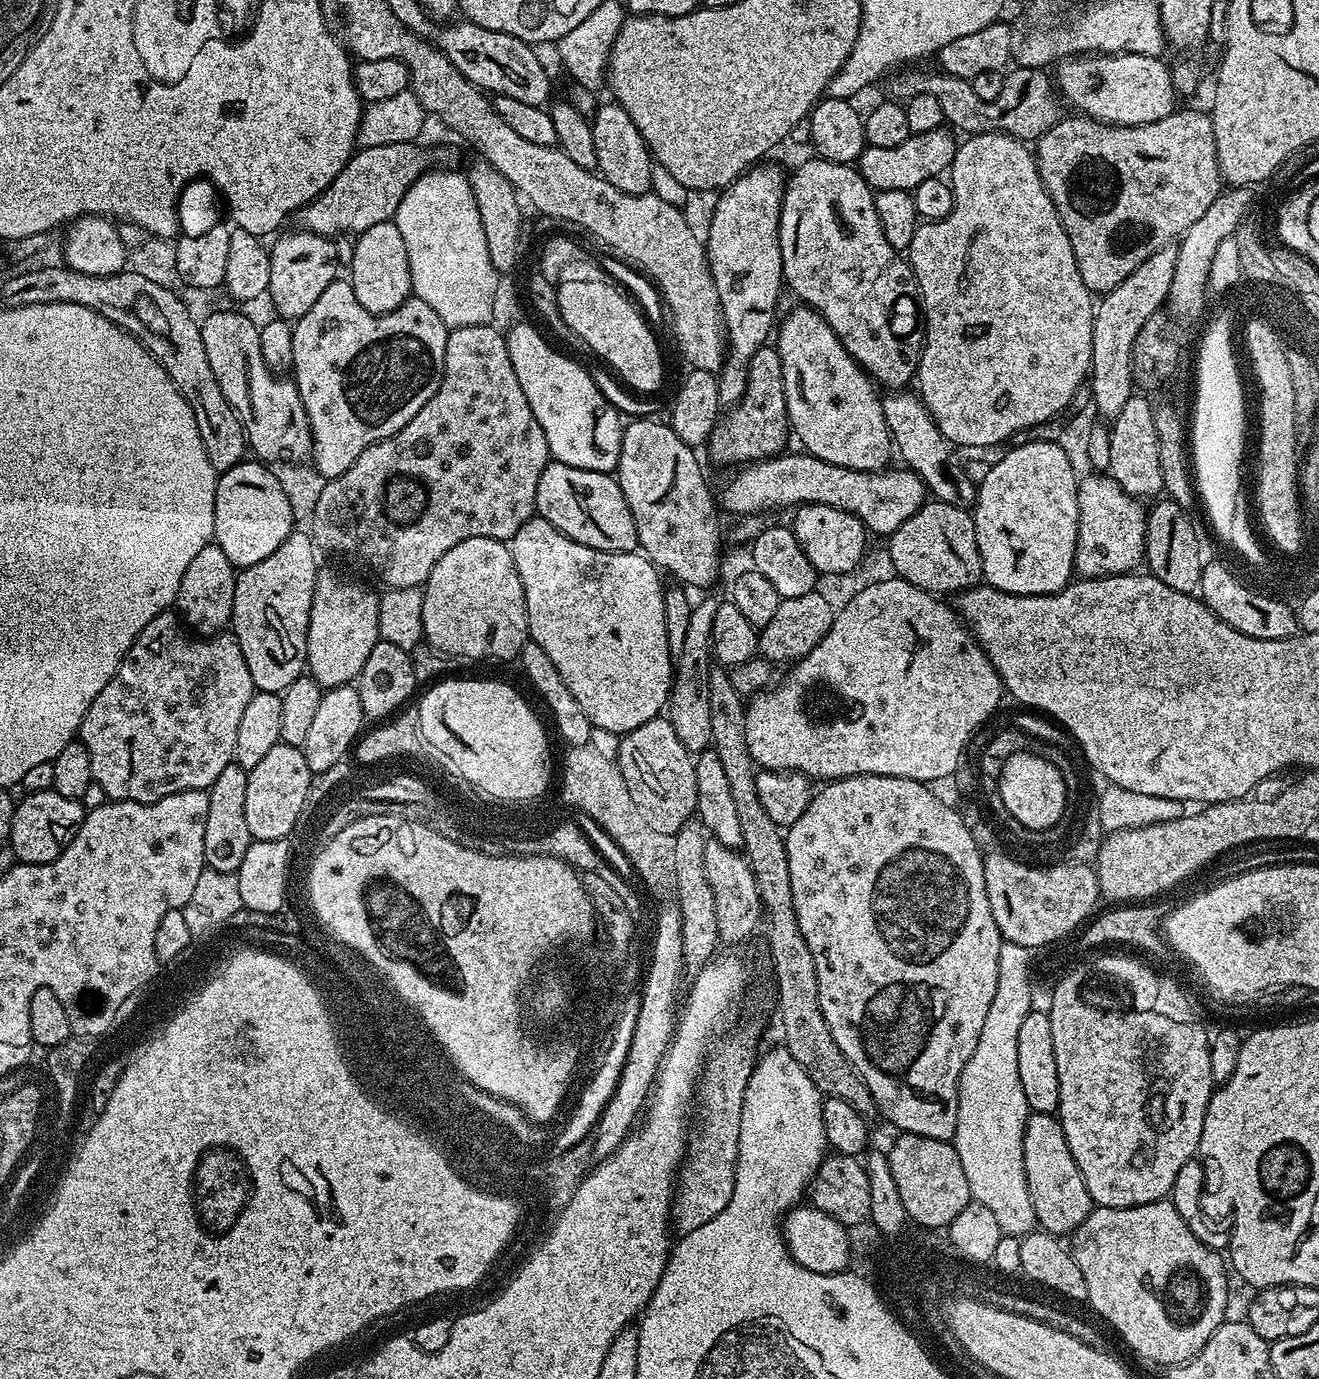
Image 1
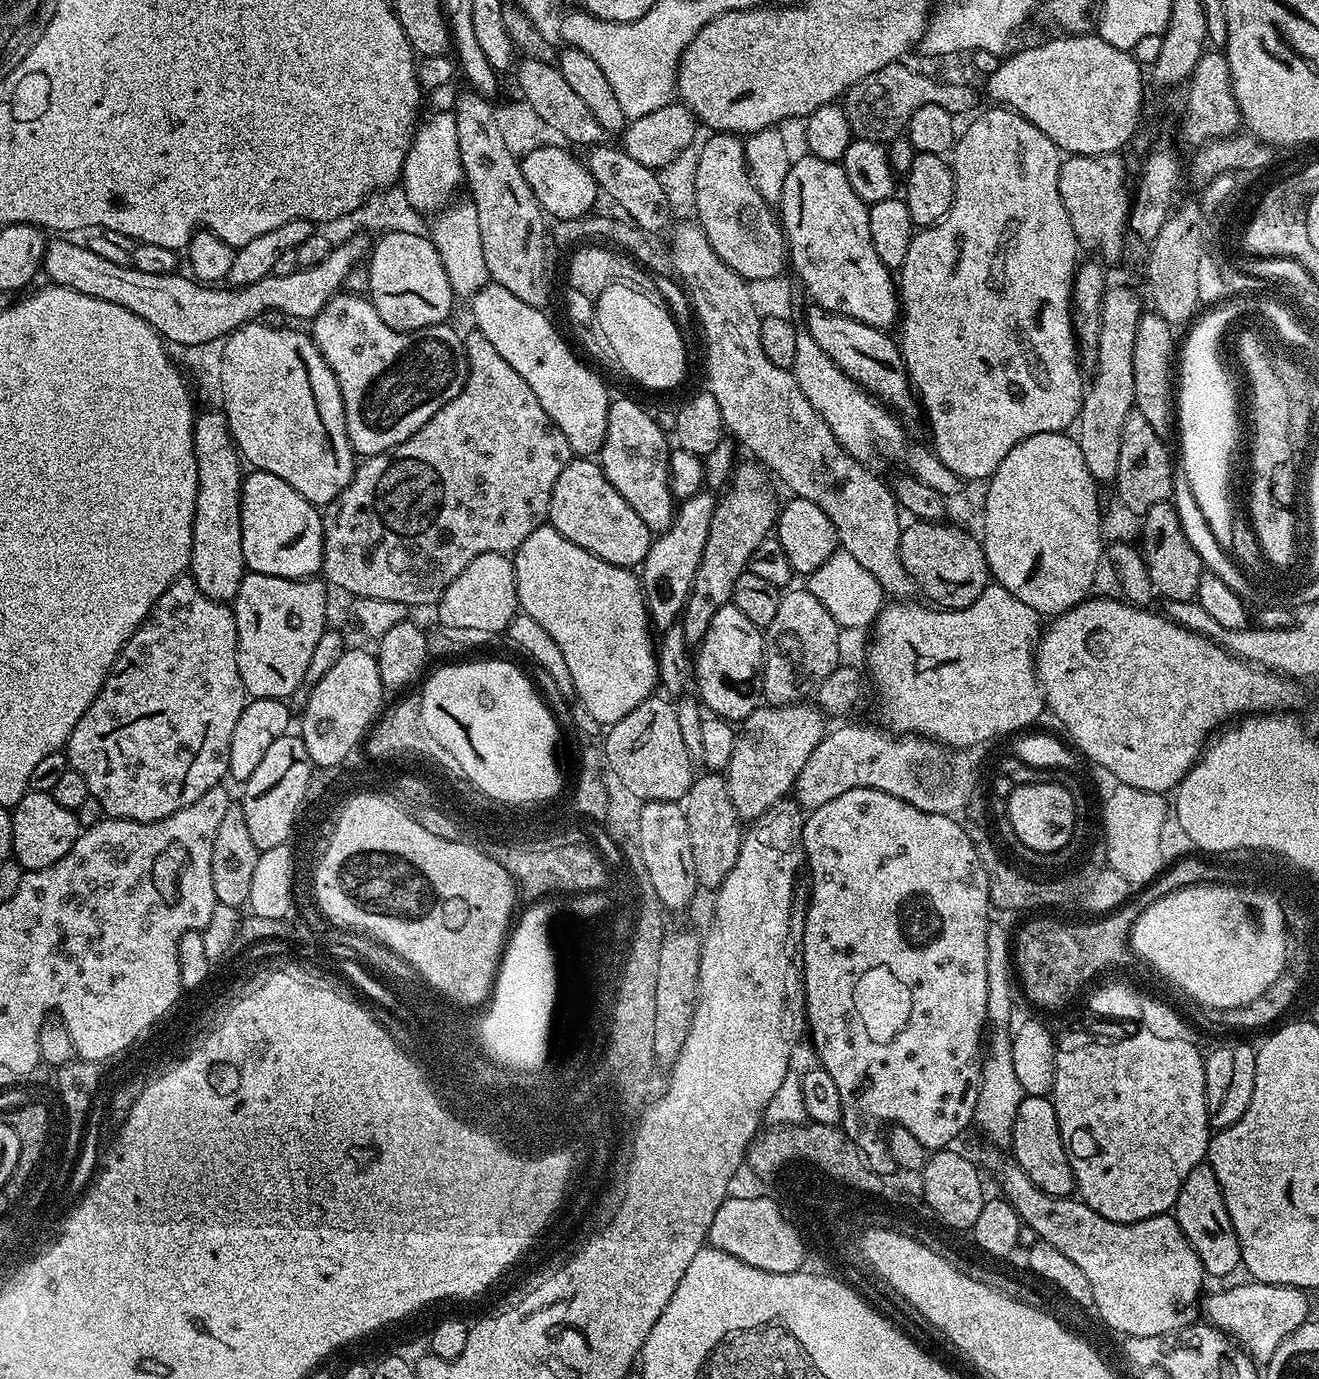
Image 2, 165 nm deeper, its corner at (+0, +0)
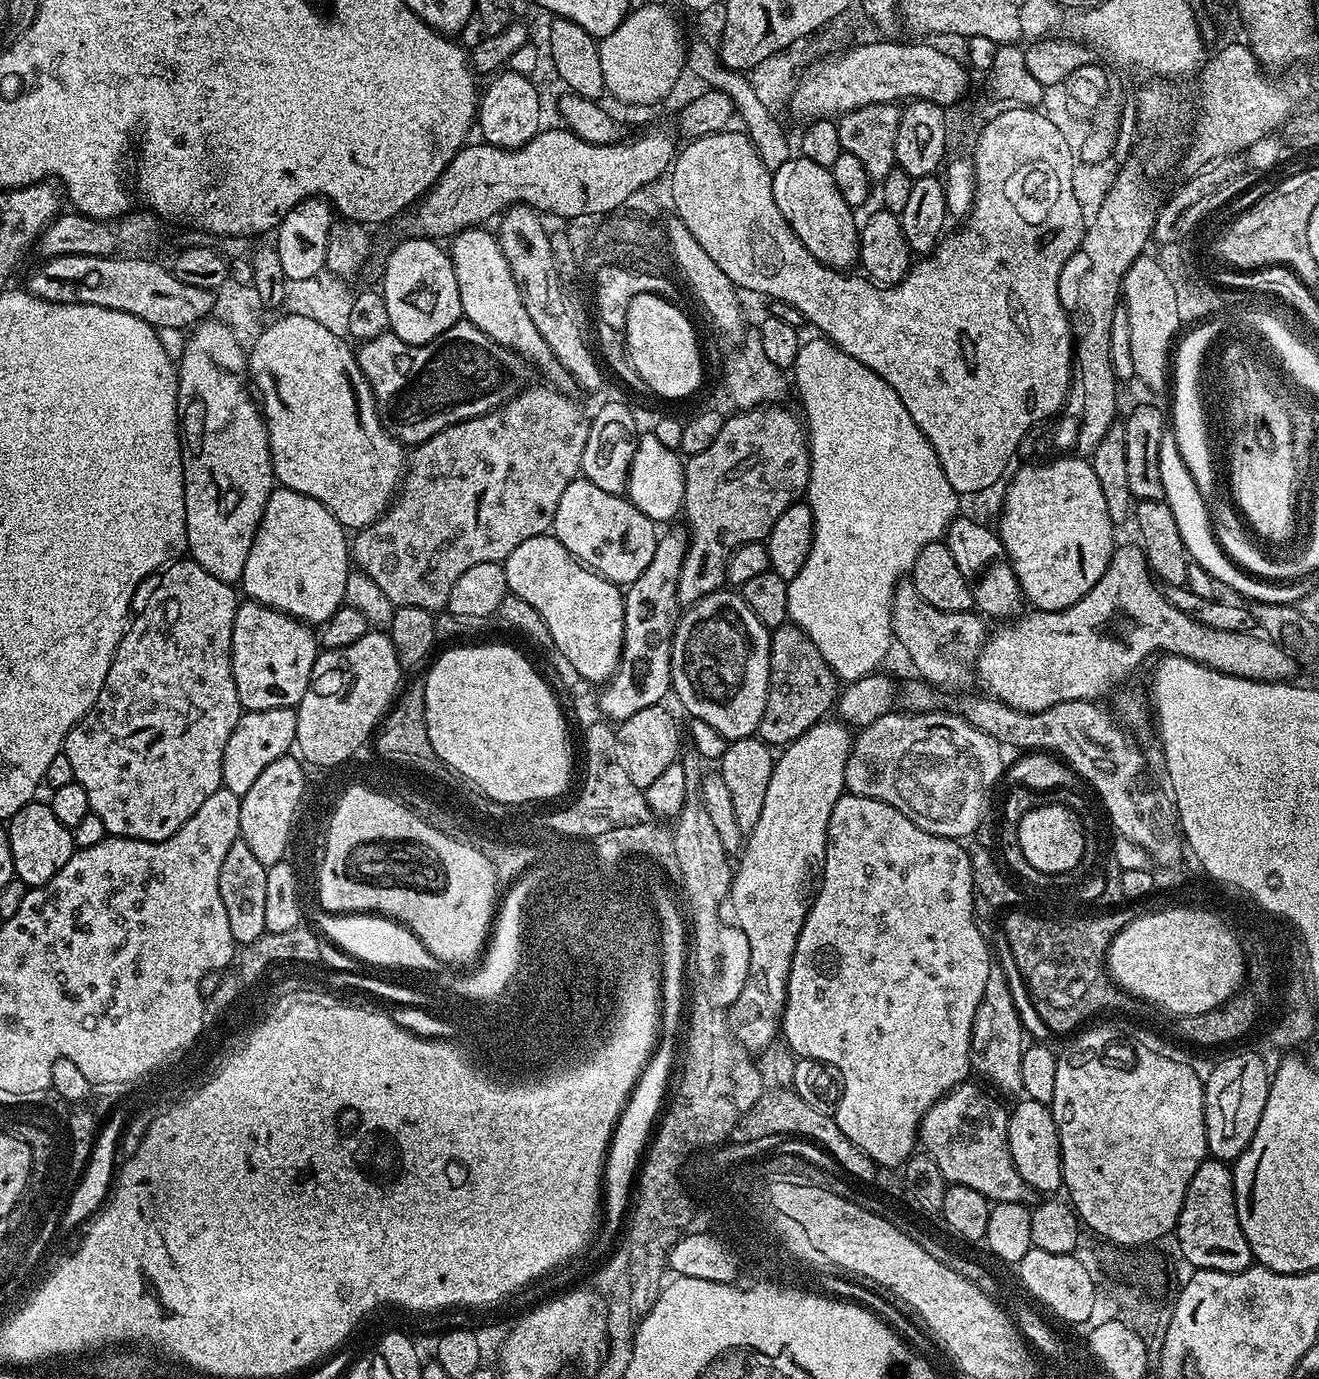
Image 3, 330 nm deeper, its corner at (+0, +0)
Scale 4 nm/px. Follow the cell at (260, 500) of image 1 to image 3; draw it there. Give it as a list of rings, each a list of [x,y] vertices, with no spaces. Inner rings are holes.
[[[273,487],[262,514],[262,522],[250,546],[250,558],[246,558],[246,570],[239,581],[244,587],[243,595],[284,612],[287,616],[303,620],[309,626],[323,626],[344,604],[349,571],[350,540],[346,529],[336,521],[334,514],[330,514],[322,502],[306,498],[306,494],[298,494],[289,488]]]

